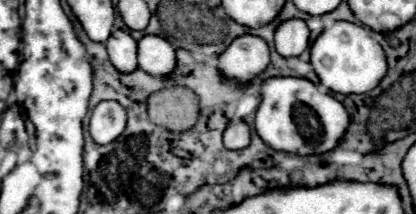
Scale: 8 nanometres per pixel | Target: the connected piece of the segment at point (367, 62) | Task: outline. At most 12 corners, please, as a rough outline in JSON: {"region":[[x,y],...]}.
{"region":[[334,22],[310,48],[322,86],[370,92],[388,70],[364,28]]}

